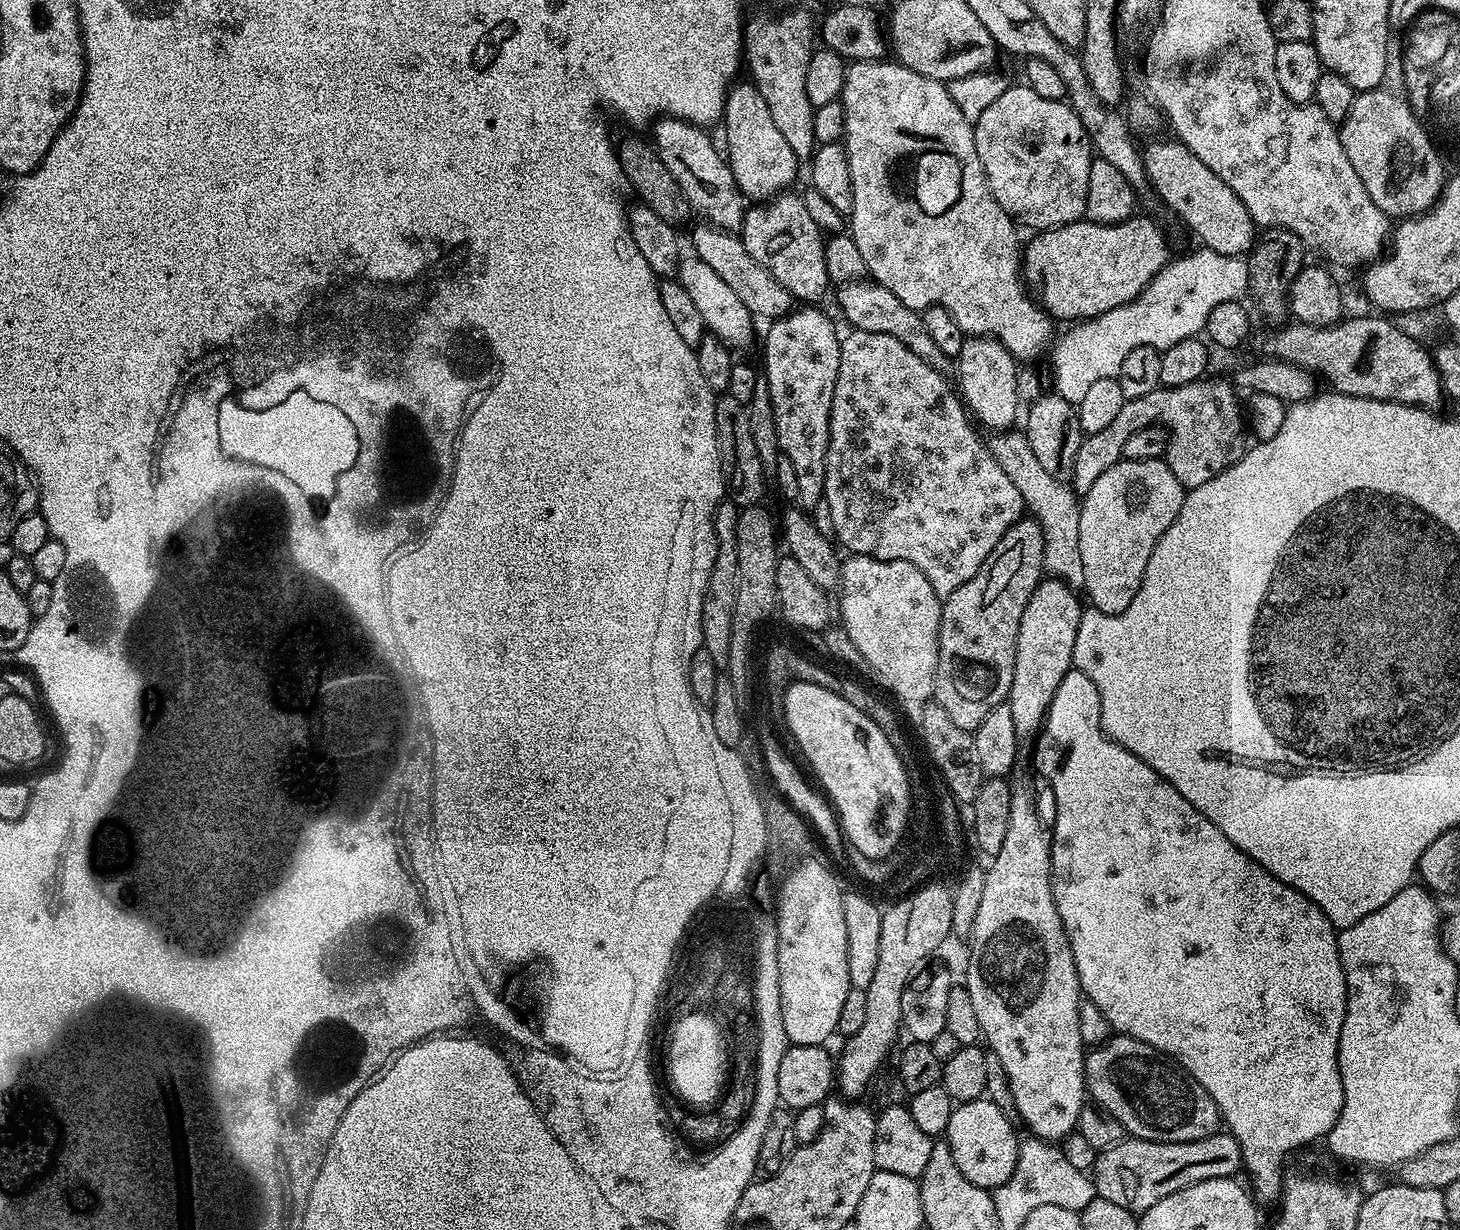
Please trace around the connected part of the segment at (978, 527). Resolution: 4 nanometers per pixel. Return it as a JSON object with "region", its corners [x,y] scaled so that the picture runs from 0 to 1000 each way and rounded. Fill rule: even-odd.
{"region":[[[584,268],[582,271],[581,274],[579,272],[575,277],[575,297],[571,314],[570,333],[567,337],[567,368],[564,373],[564,402],[563,405],[568,409],[573,432],[572,438],[575,446],[576,444],[579,446],[579,450],[584,452],[595,452],[599,455],[617,455],[629,460],[629,463],[634,467],[640,483],[648,486],[653,483],[653,480],[656,480],[659,473],[664,473],[664,470],[670,467],[673,457],[675,457],[681,444],[684,444],[686,434],[689,434],[692,427],[699,422],[702,415],[701,406],[697,402],[697,395],[695,392],[689,389],[686,379],[681,376],[681,372],[677,367],[676,360],[673,357],[671,359],[671,353],[666,349],[666,342],[658,323],[653,318],[653,313],[651,315],[647,310],[649,309],[647,303],[640,301],[634,293],[629,291],[626,285],[623,285],[618,278],[615,278],[615,275],[610,272],[599,272],[588,268]]]}

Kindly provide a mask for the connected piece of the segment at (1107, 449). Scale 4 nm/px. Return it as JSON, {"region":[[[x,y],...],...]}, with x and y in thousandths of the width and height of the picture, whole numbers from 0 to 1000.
{"region":[[[820,311],[809,315],[795,314],[782,324],[771,325],[768,333],[766,333],[763,343],[760,343],[758,350],[752,350],[752,353],[740,357],[734,380],[734,396],[740,402],[745,400],[747,395],[749,395],[749,392],[760,382],[760,379],[768,373],[771,356],[774,356],[777,350],[790,346],[799,350],[799,376],[812,398],[823,395],[823,392],[829,392],[829,389],[847,377],[853,367],[853,341],[851,337],[851,328],[847,326],[847,316],[843,311],[827,311]]]}

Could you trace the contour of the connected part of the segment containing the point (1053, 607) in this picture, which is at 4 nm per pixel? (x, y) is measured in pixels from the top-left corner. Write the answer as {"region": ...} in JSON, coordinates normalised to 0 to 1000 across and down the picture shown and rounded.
{"region":[[[715,470],[708,480],[705,489],[703,489],[703,496],[700,496],[695,551],[689,570],[695,584],[697,599],[706,599],[713,594],[722,561],[725,559],[725,554],[732,547],[732,544],[735,542],[736,519],[738,515],[741,497],[741,492],[737,485],[738,482],[727,471]]]}

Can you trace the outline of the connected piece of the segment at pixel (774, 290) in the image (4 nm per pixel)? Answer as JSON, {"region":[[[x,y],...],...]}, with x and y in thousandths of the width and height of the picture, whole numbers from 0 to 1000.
{"region":[[[479,180],[474,189],[474,202],[480,208],[479,211],[486,220],[489,220],[489,223],[492,223],[492,226],[495,226],[495,229],[497,229],[497,233],[500,233],[500,236],[505,239],[505,242],[508,242],[508,249],[511,249],[516,258],[521,259],[521,257],[523,262],[528,262],[543,250],[544,241],[521,215],[514,210],[514,203],[511,203],[506,191],[495,185],[488,185],[484,180]]]}

